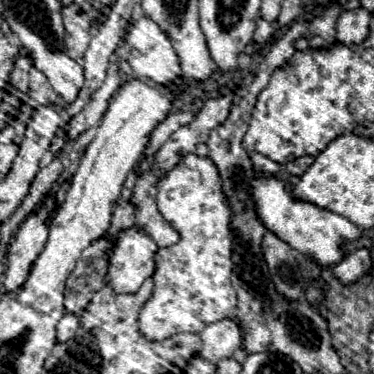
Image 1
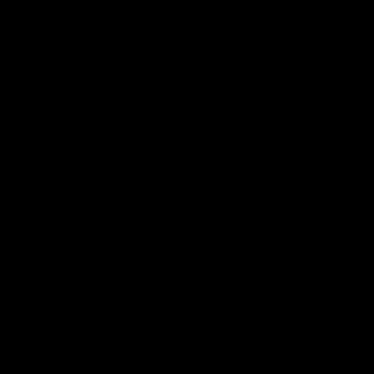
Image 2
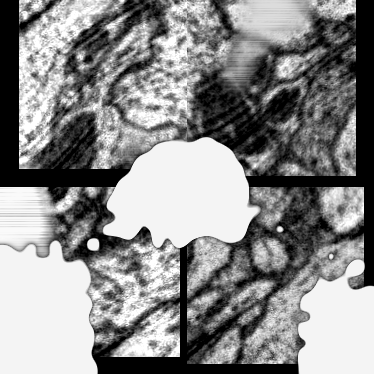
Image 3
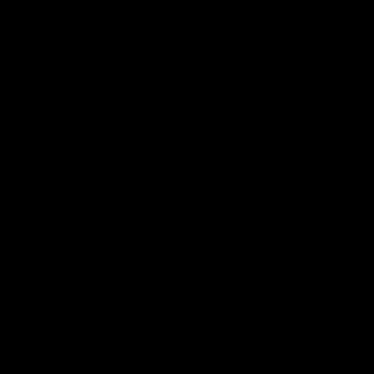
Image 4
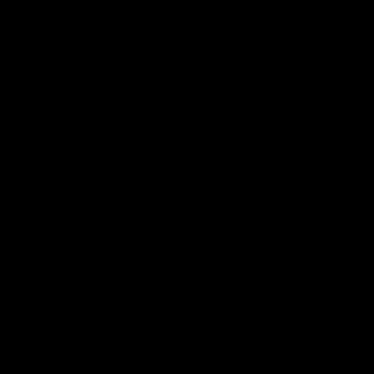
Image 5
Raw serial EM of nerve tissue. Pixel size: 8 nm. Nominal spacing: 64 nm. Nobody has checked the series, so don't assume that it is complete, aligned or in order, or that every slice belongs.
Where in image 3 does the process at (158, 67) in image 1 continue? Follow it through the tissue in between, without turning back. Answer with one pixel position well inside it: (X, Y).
(345, 203)

